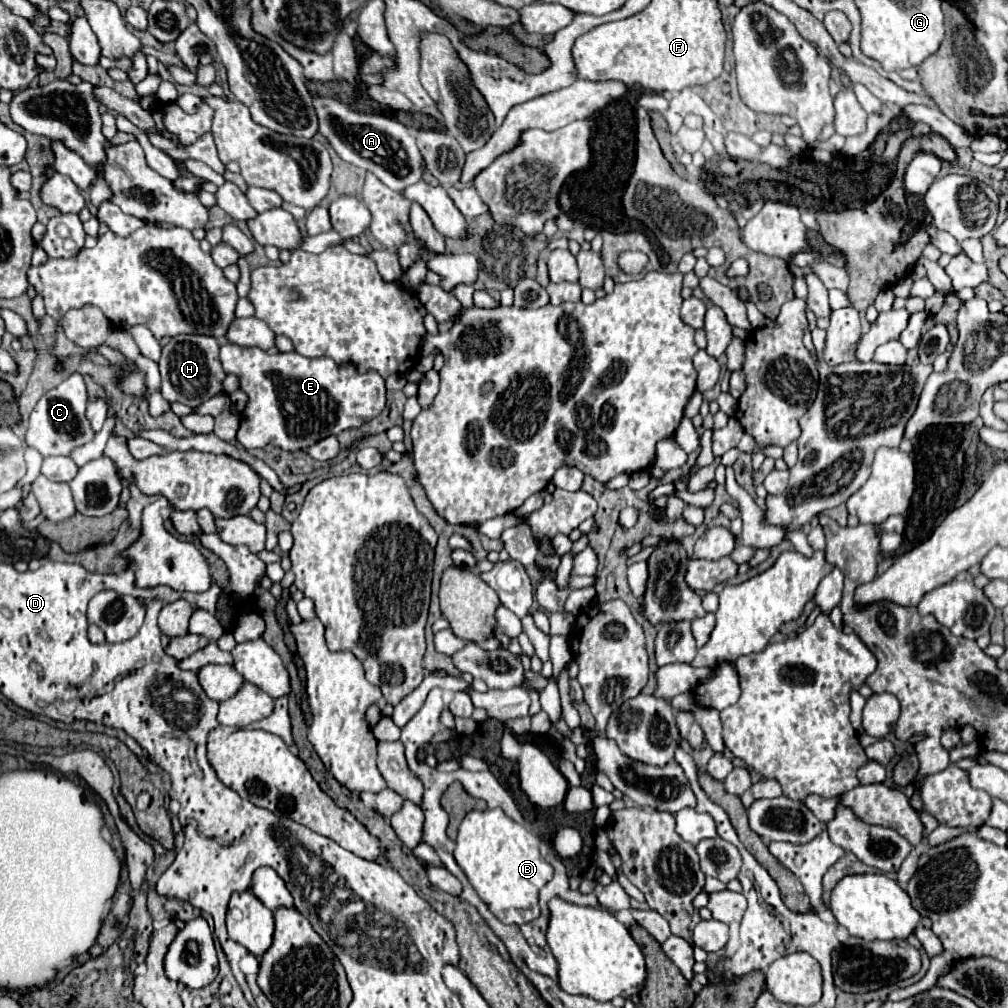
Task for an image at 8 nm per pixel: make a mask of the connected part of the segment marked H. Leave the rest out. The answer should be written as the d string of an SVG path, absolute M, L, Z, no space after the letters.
M176 335L162 347L160 373L162 373L162 397L170 403L178 401L188 407L198 407L202 401L222 393L222 381L226 373L222 371L218 359L218 341L212 335Z

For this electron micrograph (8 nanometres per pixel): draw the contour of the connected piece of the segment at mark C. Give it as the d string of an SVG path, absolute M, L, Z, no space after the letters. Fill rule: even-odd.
M74 373L38 401L28 421L26 445L34 447L40 455L48 457L48 455L70 455L76 447L90 443L94 439L94 431L86 417L86 405L88 393L84 379L82 375Z

